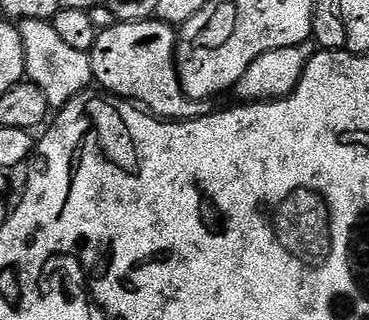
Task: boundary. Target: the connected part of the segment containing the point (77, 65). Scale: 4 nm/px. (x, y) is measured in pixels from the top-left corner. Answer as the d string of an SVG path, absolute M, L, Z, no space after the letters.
M25 20L18 25L25 50L26 79L45 94L52 109L64 108L67 103L92 87L91 57L81 50L73 50L57 35L57 30L46 20Z

